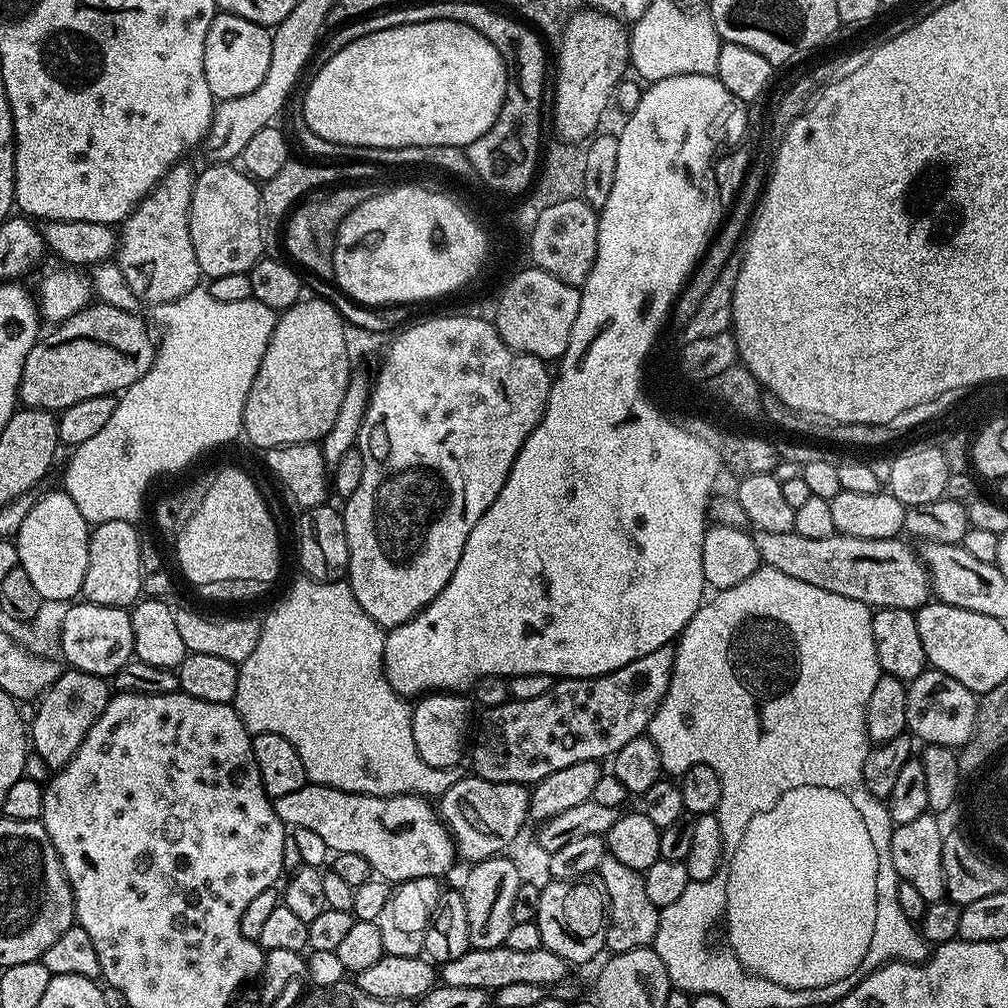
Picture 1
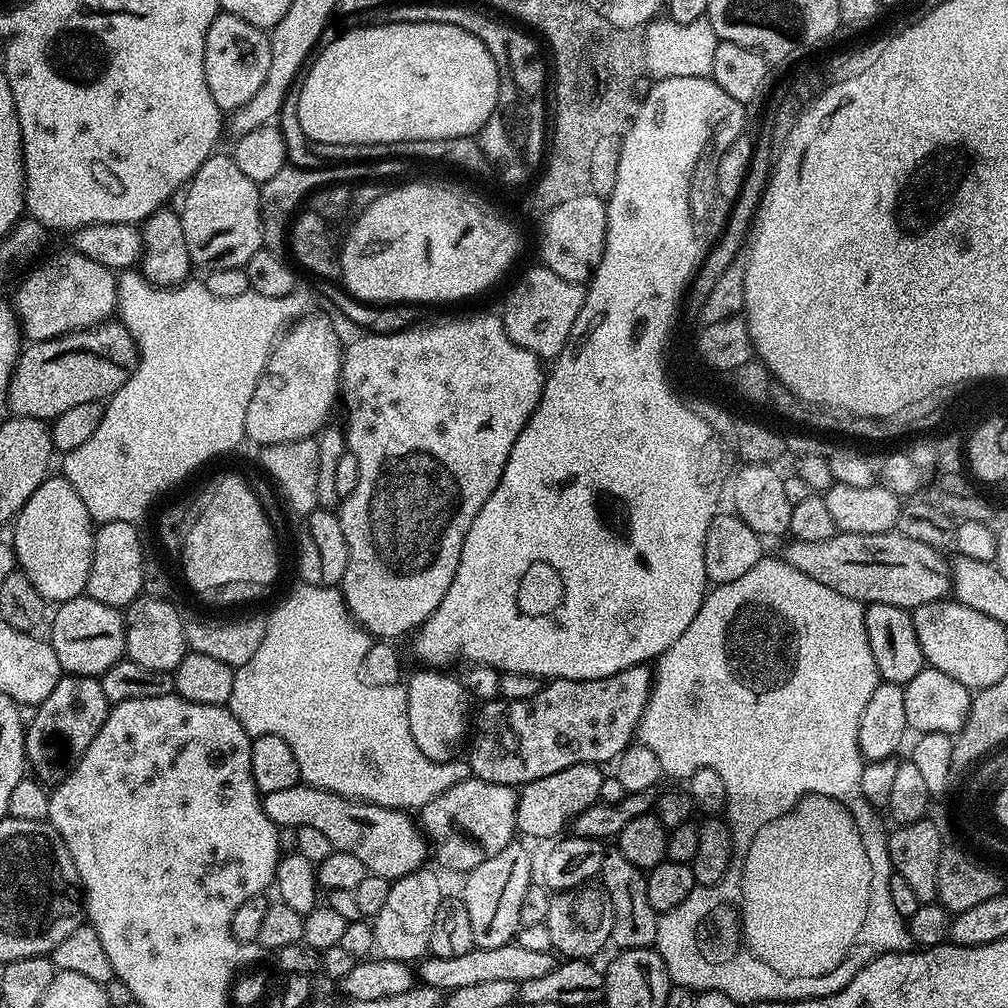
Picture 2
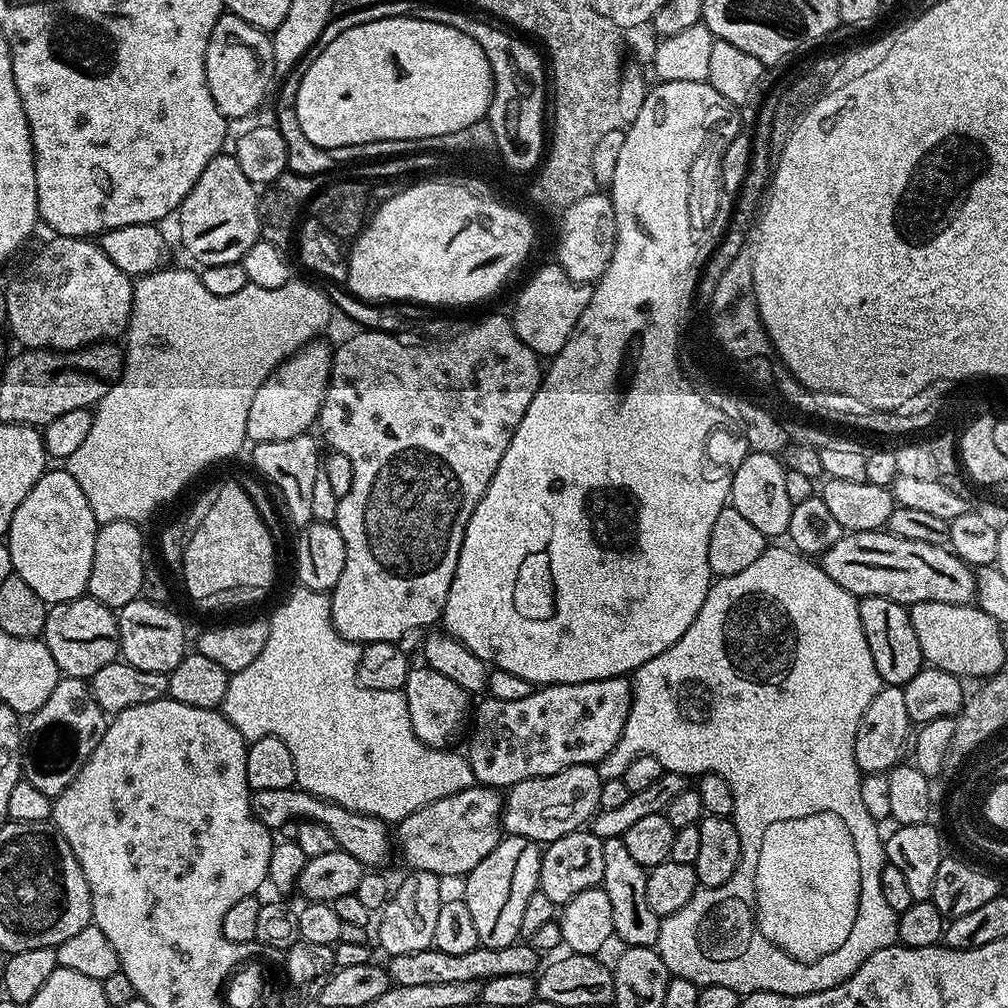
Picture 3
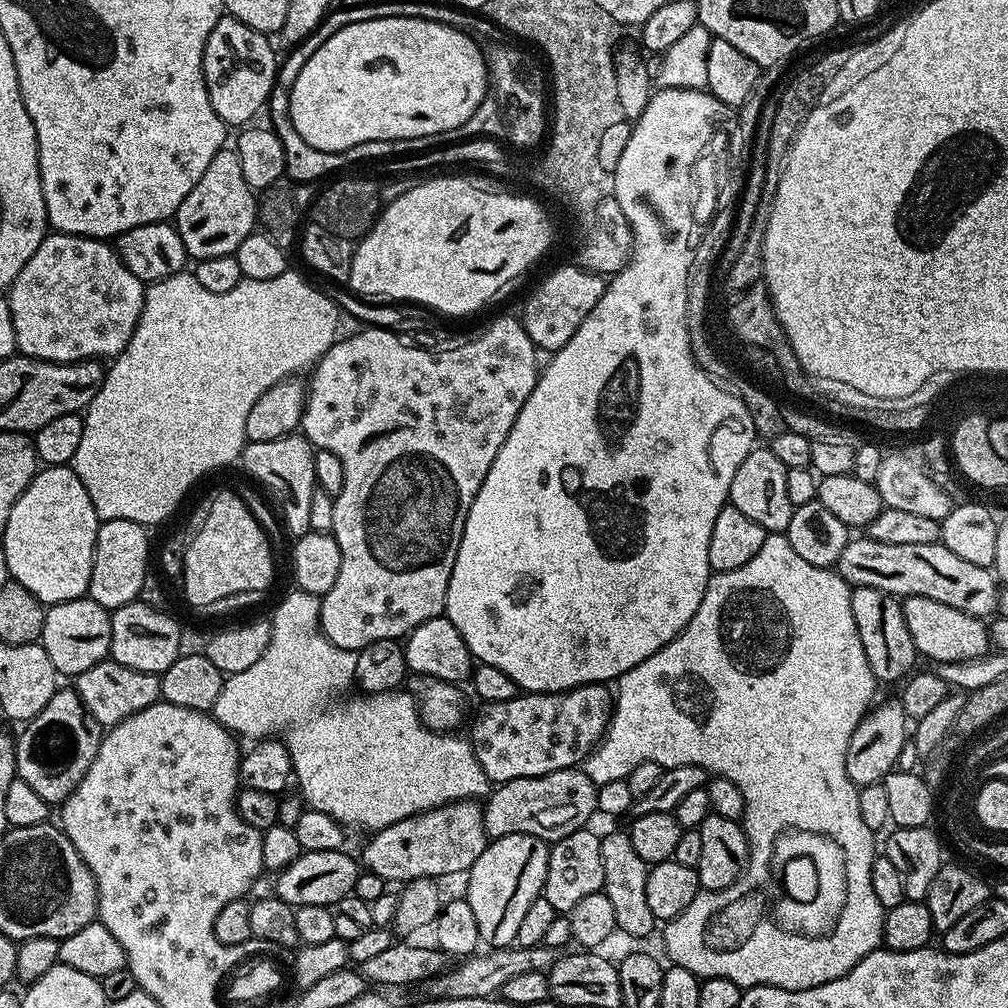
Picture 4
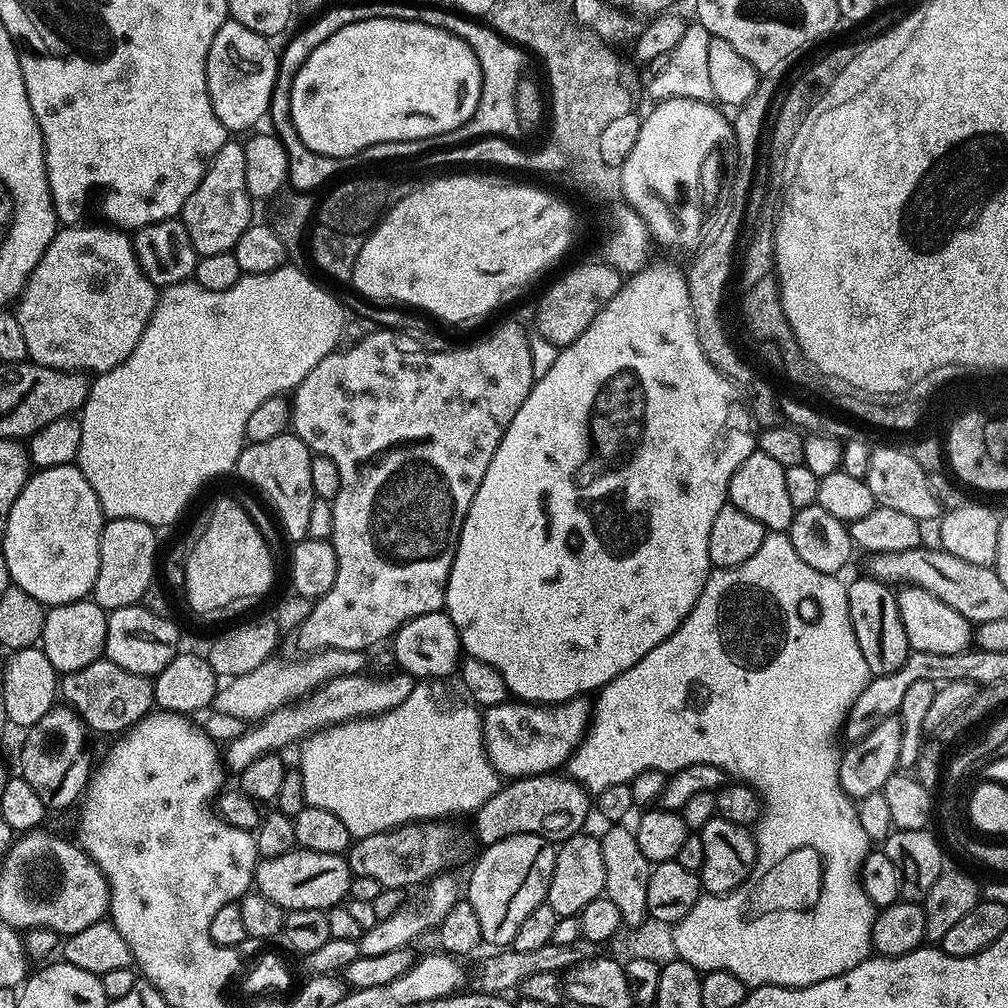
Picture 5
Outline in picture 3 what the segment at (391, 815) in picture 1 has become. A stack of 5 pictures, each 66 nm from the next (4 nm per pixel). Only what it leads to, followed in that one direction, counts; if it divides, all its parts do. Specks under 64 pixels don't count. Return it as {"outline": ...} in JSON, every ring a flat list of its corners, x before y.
{"outline":[[295,787,283,788,282,790,255,790,251,793,252,813,254,818,262,822,269,830,278,830,283,823,291,820,313,820,322,822,330,834,334,834,334,842,339,851,358,858,365,869,376,870,388,860,388,840,390,844,390,828,385,821,377,816,367,816,354,810,346,810,337,804,331,804,329,800,318,798,314,794]]}

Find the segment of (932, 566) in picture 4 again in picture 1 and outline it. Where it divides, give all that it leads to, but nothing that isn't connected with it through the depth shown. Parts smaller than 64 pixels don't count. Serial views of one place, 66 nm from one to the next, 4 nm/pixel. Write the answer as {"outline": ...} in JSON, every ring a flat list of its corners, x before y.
{"outline":[[793,531,786,534,756,532,755,537,761,565,782,570,782,574,798,578,798,582,810,582,810,586,818,586,818,590,830,590,830,594,842,594,842,598,854,598,873,610,877,608,915,610,929,603,932,596,928,567,920,559,917,549,903,544,903,539,850,538,839,534,830,538,802,538,802,534]]}

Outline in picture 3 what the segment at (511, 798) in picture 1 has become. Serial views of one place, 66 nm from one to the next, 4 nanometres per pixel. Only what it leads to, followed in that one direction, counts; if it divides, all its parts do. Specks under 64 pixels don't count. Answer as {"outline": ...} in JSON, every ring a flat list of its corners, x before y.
{"outline":[[473,786,458,790,458,794,438,798,438,802,430,802,399,821,394,828,394,840,400,843,409,869,429,871,441,878,464,878,500,844,503,810,504,801,497,789]]}

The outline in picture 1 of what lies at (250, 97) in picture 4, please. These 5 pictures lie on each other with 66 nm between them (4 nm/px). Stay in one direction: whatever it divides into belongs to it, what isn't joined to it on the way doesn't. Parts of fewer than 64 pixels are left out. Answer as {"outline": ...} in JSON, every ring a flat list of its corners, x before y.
{"outline":[[220,12,216,15,210,22,210,30,206,34,204,51,206,83,210,85,210,94,213,98,217,101,242,98,242,94,250,94,250,90,262,86,266,70,270,70,271,49,272,32,265,25,238,18,229,12]]}

